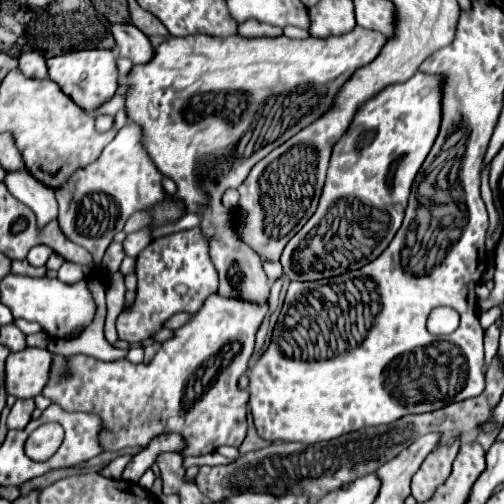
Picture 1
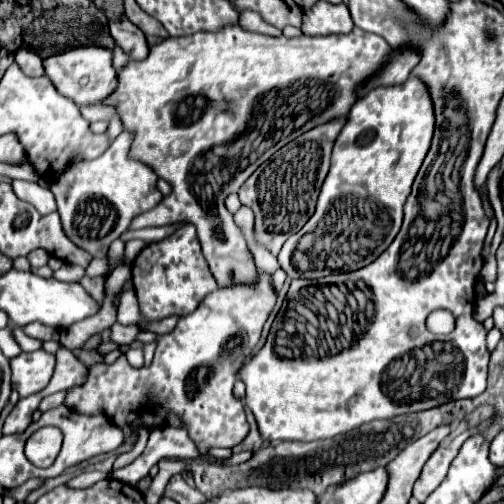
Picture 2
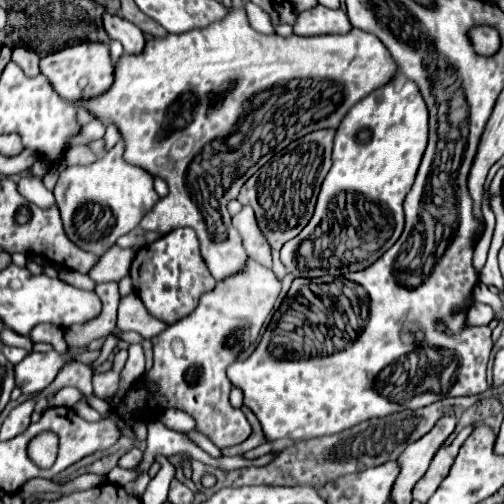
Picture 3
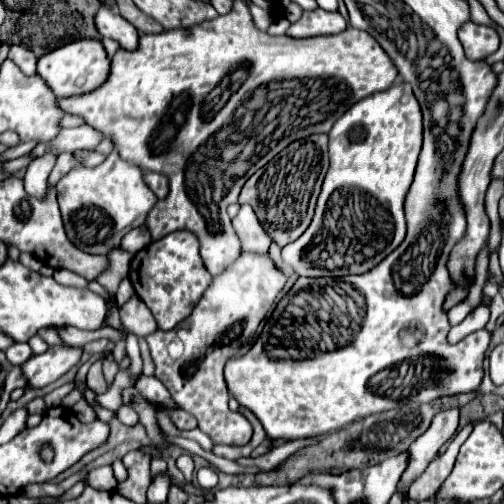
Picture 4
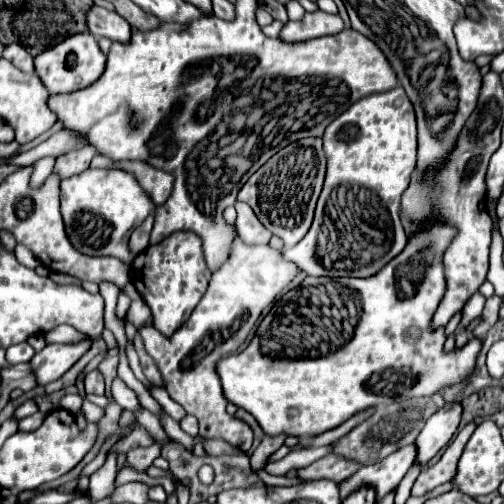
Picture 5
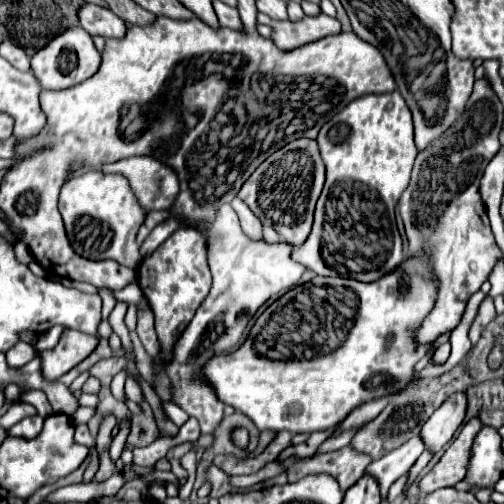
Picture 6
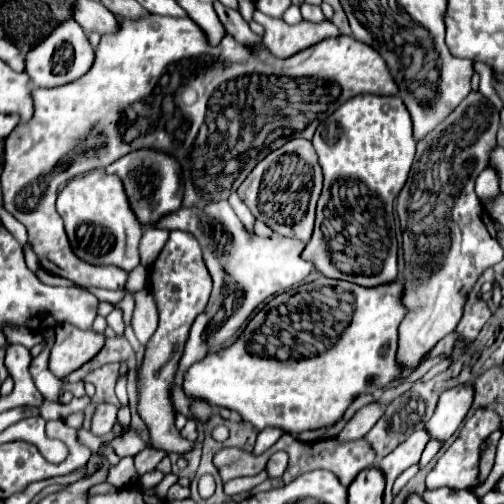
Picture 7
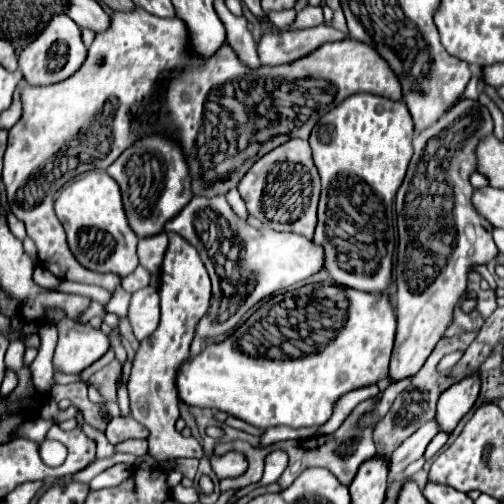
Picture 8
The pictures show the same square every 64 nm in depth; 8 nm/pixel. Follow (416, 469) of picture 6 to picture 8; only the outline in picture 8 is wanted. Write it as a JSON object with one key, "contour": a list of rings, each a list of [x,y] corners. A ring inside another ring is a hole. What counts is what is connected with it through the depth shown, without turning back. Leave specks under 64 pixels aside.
{"contour":[[[438,432],[434,438],[432,438],[432,442],[428,444],[428,448],[426,448],[426,452],[424,452],[424,458],[428,460],[430,456],[434,456],[444,444],[446,444],[446,440],[448,440],[448,434],[444,434],[444,432]]]}

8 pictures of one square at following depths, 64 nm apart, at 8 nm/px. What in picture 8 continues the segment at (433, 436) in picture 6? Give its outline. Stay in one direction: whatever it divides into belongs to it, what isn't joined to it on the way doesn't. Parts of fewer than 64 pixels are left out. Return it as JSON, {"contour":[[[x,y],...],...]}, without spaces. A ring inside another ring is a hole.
{"contour":[[[476,374],[476,376],[468,376],[468,380],[458,382],[440,394],[438,410],[434,418],[440,432],[450,434],[458,426],[458,422],[474,406],[478,392],[480,392],[480,376]]]}

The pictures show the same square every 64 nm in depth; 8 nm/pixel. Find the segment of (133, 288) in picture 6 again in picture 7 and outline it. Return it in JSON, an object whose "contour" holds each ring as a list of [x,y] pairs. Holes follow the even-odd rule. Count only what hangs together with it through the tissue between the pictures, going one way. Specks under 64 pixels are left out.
{"contour":[[[88,288],[94,296],[98,296],[98,300],[108,300],[108,302],[112,302],[112,304],[118,304],[126,294],[134,294],[134,292],[130,292],[130,290],[126,290],[126,288],[122,288],[122,290],[100,290],[100,288]]]}

